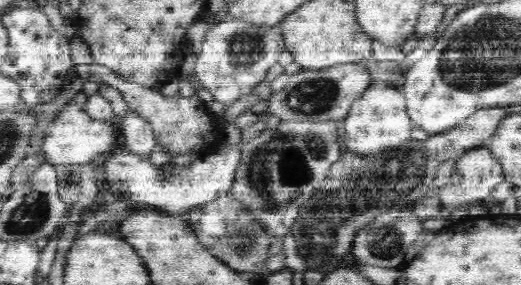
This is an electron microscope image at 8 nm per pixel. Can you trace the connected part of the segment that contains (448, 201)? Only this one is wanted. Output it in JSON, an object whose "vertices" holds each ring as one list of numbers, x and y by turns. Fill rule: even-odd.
{"vertices":[[484,146,469,150,453,162,449,183,439,190,443,207,448,207,448,210,480,203,485,197,490,197,496,185,503,181,500,164,493,160]]}

